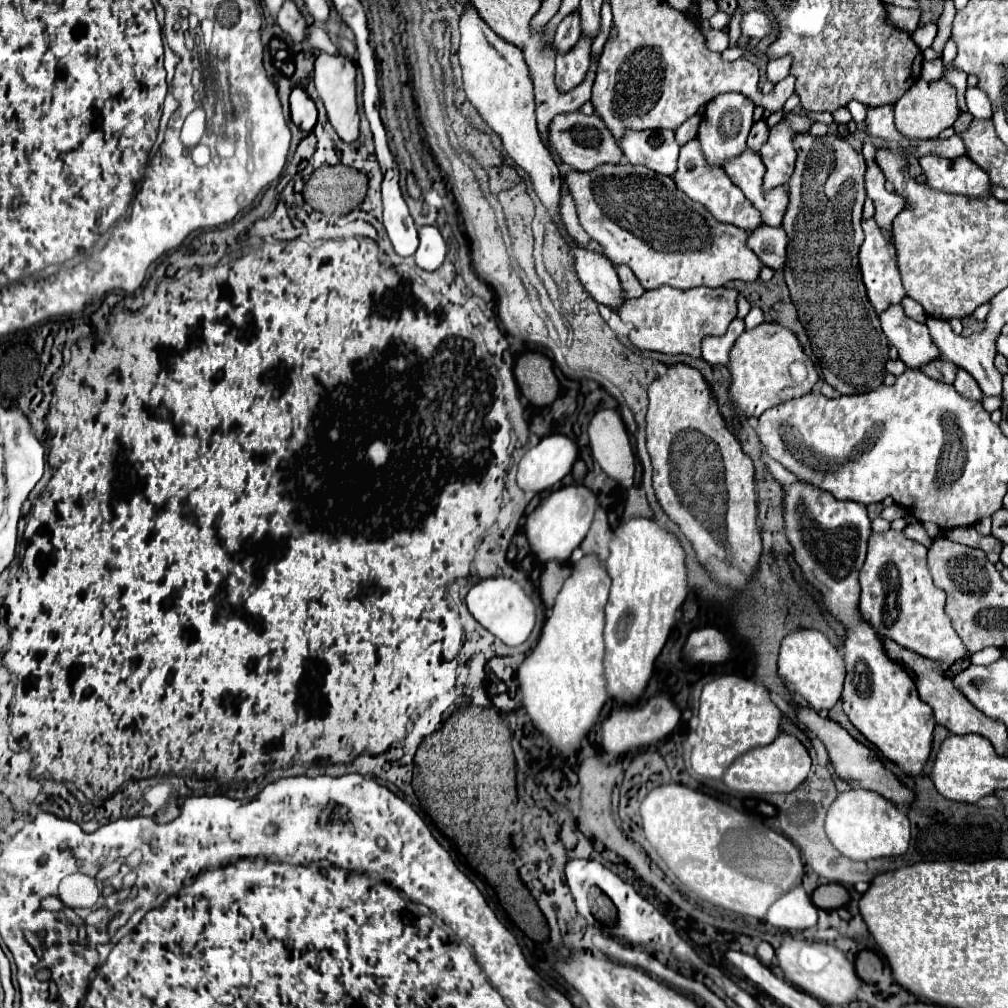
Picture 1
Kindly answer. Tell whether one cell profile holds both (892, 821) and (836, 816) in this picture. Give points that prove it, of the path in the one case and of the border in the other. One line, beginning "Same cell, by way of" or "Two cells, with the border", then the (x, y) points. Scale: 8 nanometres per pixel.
Same cell, by way of (865, 820)

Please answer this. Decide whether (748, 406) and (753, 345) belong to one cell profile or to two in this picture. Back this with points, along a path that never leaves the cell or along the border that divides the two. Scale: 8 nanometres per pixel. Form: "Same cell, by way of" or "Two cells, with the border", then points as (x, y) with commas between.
Same cell, by way of (753, 377)

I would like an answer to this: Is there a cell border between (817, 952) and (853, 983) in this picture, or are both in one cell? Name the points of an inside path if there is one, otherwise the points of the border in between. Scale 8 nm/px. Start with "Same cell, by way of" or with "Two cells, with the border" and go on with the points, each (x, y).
Same cell, by way of (830, 953)

